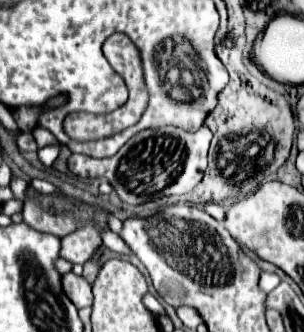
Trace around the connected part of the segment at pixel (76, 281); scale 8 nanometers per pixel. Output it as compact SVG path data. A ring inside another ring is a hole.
M72 272L64 274L62 288L64 288L64 294L74 302L76 308L92 306L92 290L90 290L90 284L82 276L76 276Z

